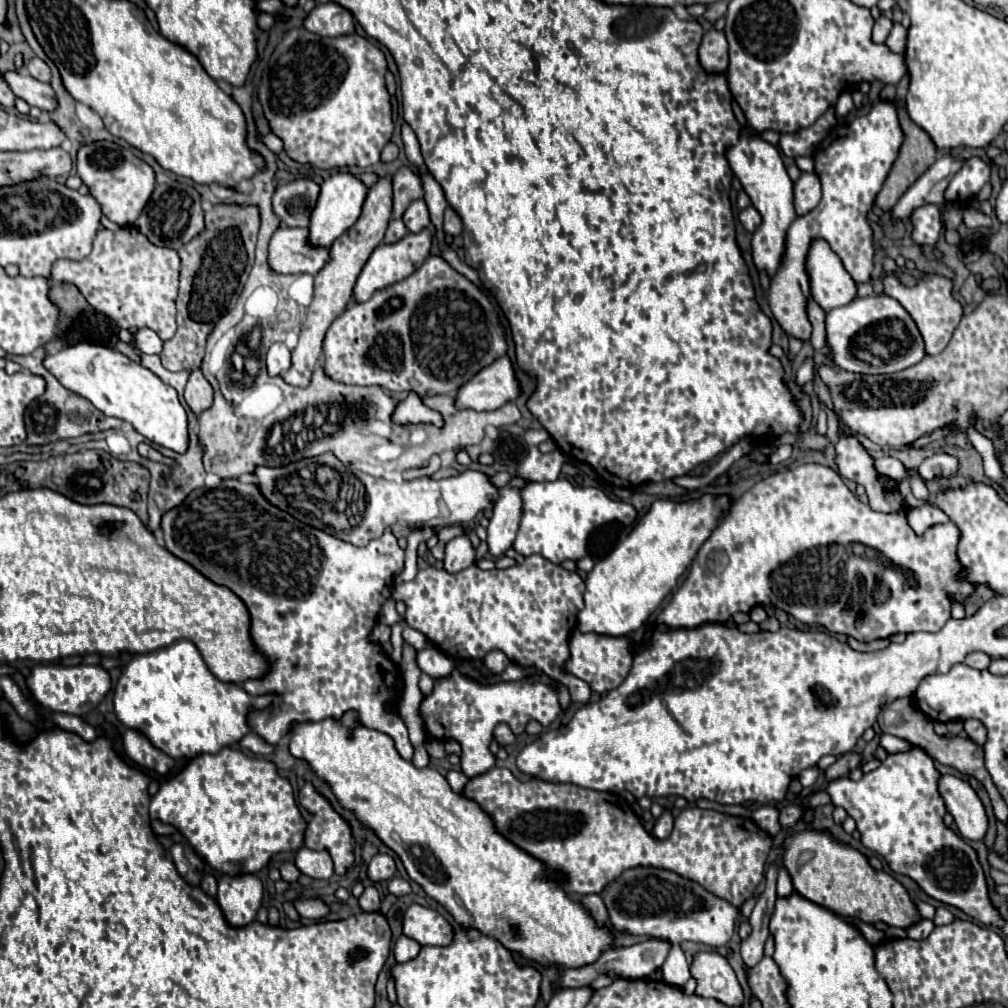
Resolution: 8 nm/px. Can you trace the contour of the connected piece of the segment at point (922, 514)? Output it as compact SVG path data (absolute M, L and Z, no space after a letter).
M932 505L908 507L906 519L908 519L910 527L912 527L918 535L923 535L924 531L926 531L926 527L936 525L938 521L948 521L948 517L946 517L942 511L938 511L936 507L932 507Z

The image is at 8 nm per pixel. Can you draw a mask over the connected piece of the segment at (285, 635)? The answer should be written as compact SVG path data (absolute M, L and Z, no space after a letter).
M224 479L218 487L208 489L194 489L178 507L170 509L164 517L162 517L162 531L164 531L164 539L166 539L166 549L176 555L178 559L190 563L196 571L200 571L206 579L214 581L216 585L224 585L228 587L234 595L238 595L242 599L242 603L248 607L250 613L250 639L254 641L254 647L260 655L264 655L266 663L268 663L268 671L260 677L260 679L246 679L242 683L242 687L250 693L250 695L264 695L264 693L272 693L274 695L274 703L270 709L266 711L258 711L250 715L250 727L252 731L256 731L260 737L264 737L268 743L280 743L284 737L290 735L292 725L294 723L318 723L322 719L342 719L342 715L346 715L348 711L354 711L358 715L358 723L368 727L368 729L376 729L380 733L386 733L388 737L394 739L396 751L400 753L402 759L410 761L412 759L412 745L408 741L408 731L406 725L402 723L398 713L384 713L386 705L396 705L396 701L400 699L400 691L398 691L398 669L396 665L388 659L388 655L382 651L380 645L370 643L368 641L368 633L370 629L376 625L378 619L378 611L382 607L382 603L390 597L392 591L392 579L394 575L404 567L404 549L398 545L396 537L392 535L390 529L384 531L382 537L372 539L366 547L354 547L352 543L346 543L342 539L336 539L332 535L326 535L324 531L318 531L298 519L294 519L290 513L286 511L278 511L278 507L274 507L272 503L266 503L266 497L262 495L262 491L258 491L256 483L242 483L238 479Z

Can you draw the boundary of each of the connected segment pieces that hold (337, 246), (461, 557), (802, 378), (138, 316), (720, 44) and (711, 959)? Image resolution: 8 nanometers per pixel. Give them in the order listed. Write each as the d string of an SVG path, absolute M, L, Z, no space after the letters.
M384 175L376 181L376 185L372 185L368 189L366 201L362 205L362 215L358 217L354 227L350 227L350 231L346 231L344 235L340 235L334 241L334 251L330 247L330 261L314 277L314 299L308 307L308 317L302 325L298 347L292 351L292 367L286 373L282 373L282 379L286 383L296 385L296 387L310 385L312 371L314 371L314 367L320 359L320 353L322 353L322 339L324 339L330 323L338 315L342 315L342 311L346 309L346 305L352 297L352 289L356 285L356 279L358 279L364 263L368 261L370 253L380 245L390 217L392 217L392 179Z
M460 535L454 537L448 545L446 545L446 557L444 557L444 569L450 573L462 571L470 565L474 565L476 561L476 549L472 547L470 539Z
M806 359L804 365L796 373L796 385L800 385L800 387L806 385L812 379L812 375L814 375L814 361L812 359Z
M120 227L118 231L100 229L96 233L92 253L86 259L57 260L51 274L57 282L74 283L88 303L96 311L106 313L118 327L148 327L166 341L176 331L174 301L178 293L178 271L178 251L150 243L136 227Z
M714 27L710 31L706 31L698 57L706 71L724 73L728 69L728 43L726 43L724 33Z
M698 953L690 965L690 973L698 981L698 995L714 997L728 1007L742 1005L744 993L726 957L718 953Z

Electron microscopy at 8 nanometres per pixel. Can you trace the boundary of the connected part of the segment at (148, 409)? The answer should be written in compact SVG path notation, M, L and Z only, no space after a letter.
M80 341L56 351L54 355L46 355L44 367L66 389L86 397L104 415L128 421L138 433L156 445L168 447L176 453L186 451L186 411L180 405L176 391L170 385L164 385L152 371L128 359L120 351L106 345Z

